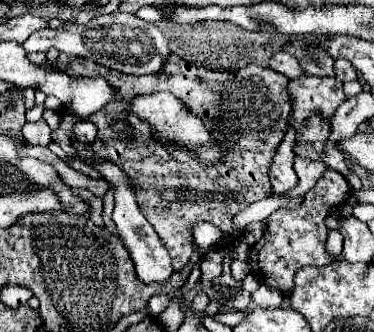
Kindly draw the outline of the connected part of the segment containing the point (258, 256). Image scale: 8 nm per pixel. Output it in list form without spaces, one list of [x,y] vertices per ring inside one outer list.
[[[326,168],[318,184],[306,192],[304,202],[298,208],[278,208],[276,212],[272,212],[262,238],[250,250],[248,264],[250,264],[252,274],[256,274],[256,278],[262,284],[276,288],[284,296],[290,296],[292,286],[294,286],[292,282],[294,274],[302,266],[326,266],[334,262],[334,258],[326,254],[324,250],[324,242],[328,234],[324,220],[332,208],[336,208],[348,198],[348,192],[350,192],[350,186],[346,178],[342,174],[336,174],[336,170]]]

